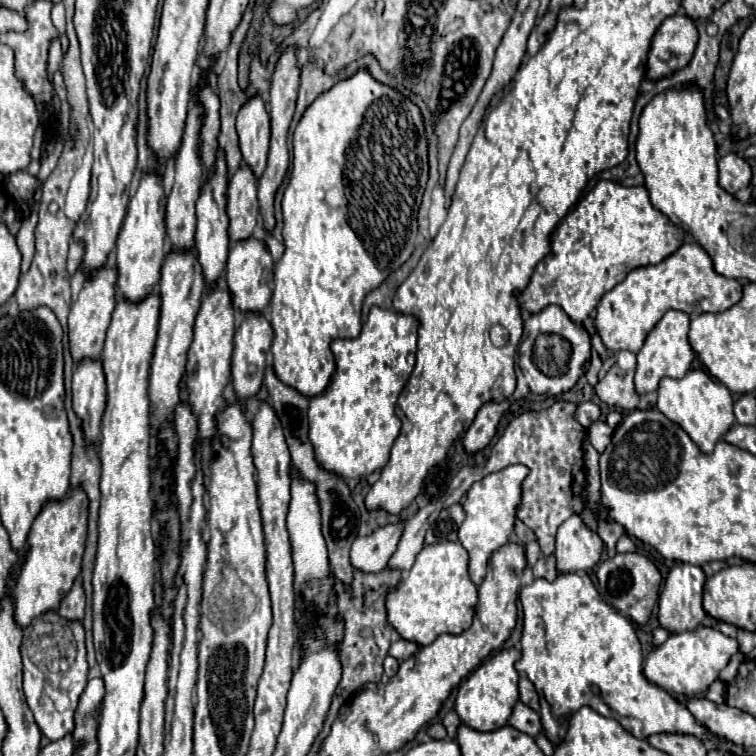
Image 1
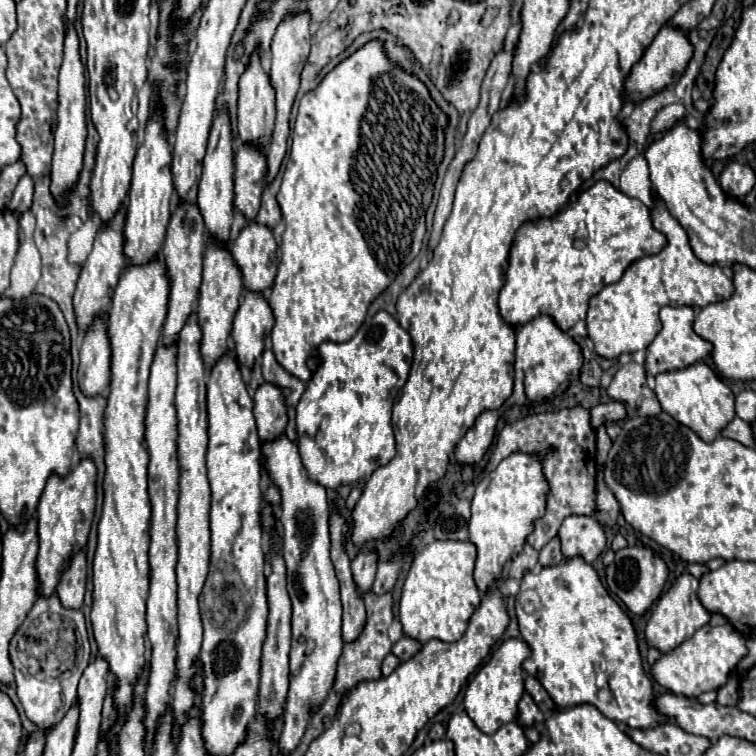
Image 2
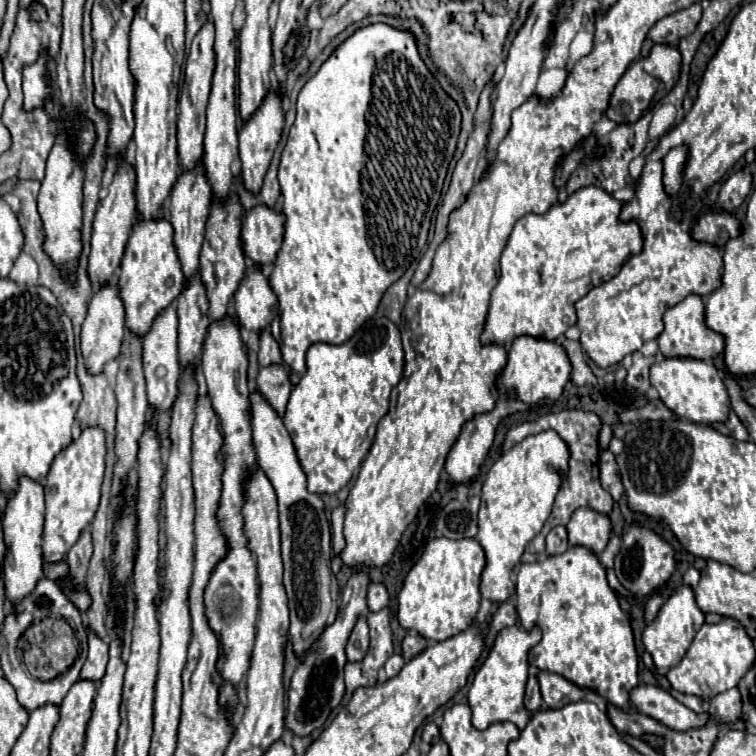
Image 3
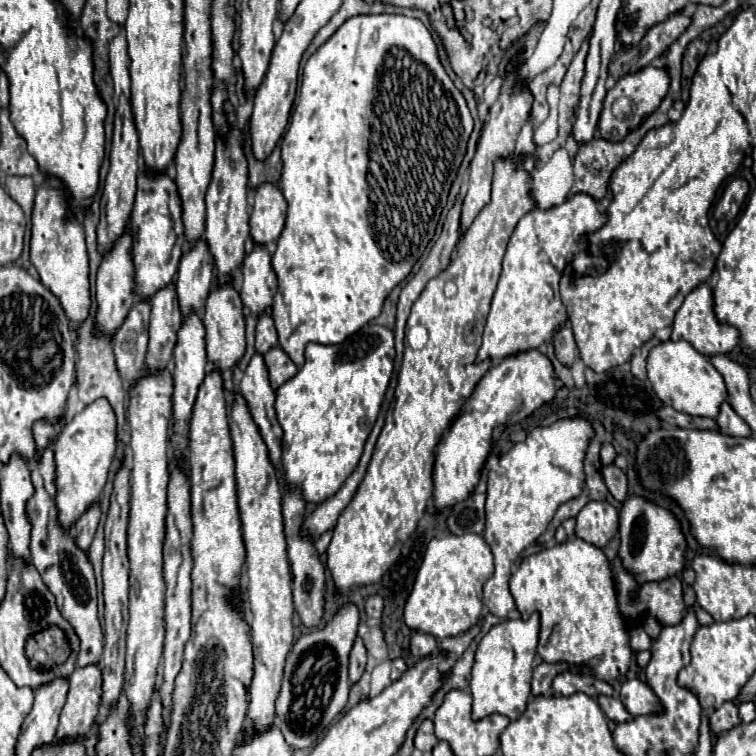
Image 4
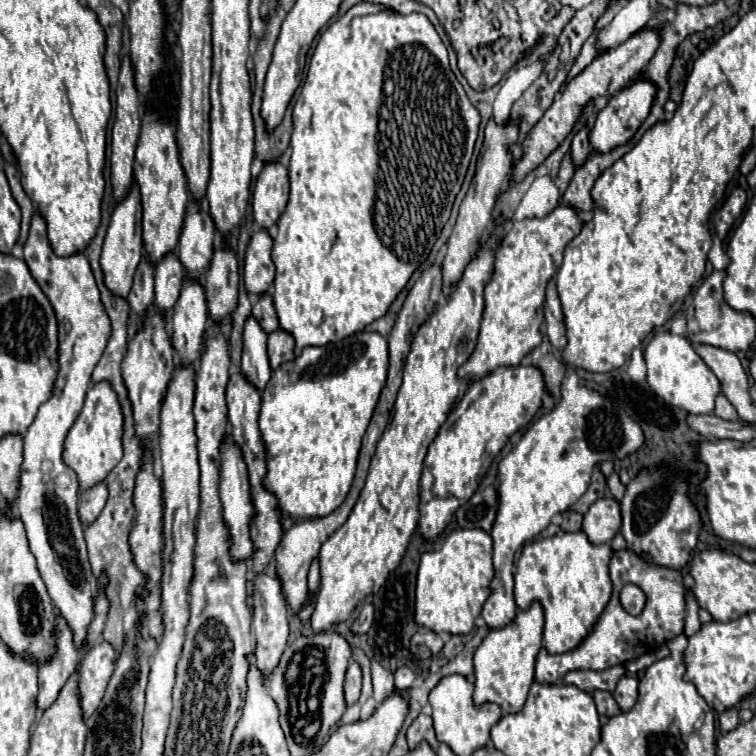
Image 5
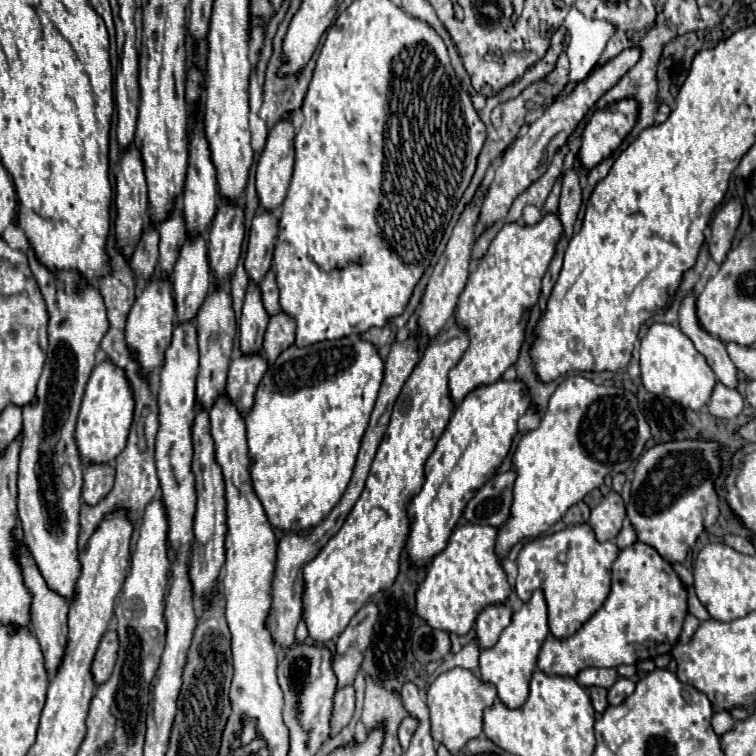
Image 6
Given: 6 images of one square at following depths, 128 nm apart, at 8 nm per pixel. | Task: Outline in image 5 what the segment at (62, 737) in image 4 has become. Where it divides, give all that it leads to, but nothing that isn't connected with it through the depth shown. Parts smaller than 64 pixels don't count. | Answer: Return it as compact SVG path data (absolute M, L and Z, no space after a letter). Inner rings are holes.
M108 642L94 644L78 666L78 694L80 694L80 708L84 718L96 712L108 680L114 672L116 652Z

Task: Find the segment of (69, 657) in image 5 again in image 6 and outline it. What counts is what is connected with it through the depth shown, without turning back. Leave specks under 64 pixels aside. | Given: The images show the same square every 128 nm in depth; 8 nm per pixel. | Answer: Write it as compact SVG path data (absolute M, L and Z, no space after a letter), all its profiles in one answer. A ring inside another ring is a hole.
M22 546L18 550L18 558L20 558L20 566L22 566L24 584L34 596L34 600L32 600L32 630L34 630L34 636L38 638L38 642L40 642L48 678L52 678L52 676L56 676L56 672L58 672L58 668L64 660L64 652L66 652L66 644L68 644L68 608L70 608L70 604L68 604L66 598L58 596L56 592L52 592L46 586L46 582L44 582L42 574L38 572L34 560L28 556L26 546Z

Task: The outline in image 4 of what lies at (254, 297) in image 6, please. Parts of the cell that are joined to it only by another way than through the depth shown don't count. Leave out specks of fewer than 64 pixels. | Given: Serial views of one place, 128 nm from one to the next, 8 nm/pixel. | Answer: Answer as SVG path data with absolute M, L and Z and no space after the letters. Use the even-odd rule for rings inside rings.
M254 354L254 358L250 360L238 392L244 396L244 400L248 400L248 410L252 412L252 418L260 428L260 436L264 436L264 444L268 448L268 456L274 468L282 472L282 464L280 464L282 432L280 432L280 424L276 424L276 410L272 408L274 390L270 388L264 358L260 354Z

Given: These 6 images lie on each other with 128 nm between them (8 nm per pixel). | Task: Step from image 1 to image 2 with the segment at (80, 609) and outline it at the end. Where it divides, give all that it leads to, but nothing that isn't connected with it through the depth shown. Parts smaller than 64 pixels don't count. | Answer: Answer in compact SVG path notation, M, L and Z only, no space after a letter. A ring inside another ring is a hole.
M82 550L70 560L70 566L62 574L56 594L64 604L64 608L82 608L84 590L86 590L86 554Z

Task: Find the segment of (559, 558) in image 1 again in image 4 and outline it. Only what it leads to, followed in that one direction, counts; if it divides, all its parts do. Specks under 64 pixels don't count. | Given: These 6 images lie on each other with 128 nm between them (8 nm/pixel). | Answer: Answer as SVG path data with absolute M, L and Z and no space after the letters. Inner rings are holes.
M588 502L576 516L576 536L604 548L618 530L618 512L608 502Z

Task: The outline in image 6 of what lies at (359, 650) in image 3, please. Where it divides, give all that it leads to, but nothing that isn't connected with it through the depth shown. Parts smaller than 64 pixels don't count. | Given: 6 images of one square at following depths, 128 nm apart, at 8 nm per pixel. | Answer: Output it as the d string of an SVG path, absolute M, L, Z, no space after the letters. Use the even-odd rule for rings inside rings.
M344 686L338 688L336 696L334 696L334 714L332 714L332 734L338 734L350 720L354 714L354 702L356 702L356 694L354 694L354 686Z

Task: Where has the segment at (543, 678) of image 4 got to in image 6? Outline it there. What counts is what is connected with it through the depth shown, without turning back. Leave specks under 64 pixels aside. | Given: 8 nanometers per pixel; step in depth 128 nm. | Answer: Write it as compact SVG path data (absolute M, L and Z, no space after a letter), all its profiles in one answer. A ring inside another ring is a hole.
M634 542L620 550L612 566L612 590L604 606L570 638L546 638L538 654L538 670L554 676L574 678L580 668L616 668L640 660L668 654L678 642L684 618L688 614L686 588L672 564L652 546Z

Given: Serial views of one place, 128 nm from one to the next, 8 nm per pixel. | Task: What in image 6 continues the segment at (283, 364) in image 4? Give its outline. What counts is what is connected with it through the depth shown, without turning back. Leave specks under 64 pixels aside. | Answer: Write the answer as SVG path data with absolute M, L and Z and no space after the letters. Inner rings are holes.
M280 312L270 318L270 324L264 334L264 358L268 360L268 364L272 364L272 360L276 360L280 352L294 344L294 332L296 324L290 316Z

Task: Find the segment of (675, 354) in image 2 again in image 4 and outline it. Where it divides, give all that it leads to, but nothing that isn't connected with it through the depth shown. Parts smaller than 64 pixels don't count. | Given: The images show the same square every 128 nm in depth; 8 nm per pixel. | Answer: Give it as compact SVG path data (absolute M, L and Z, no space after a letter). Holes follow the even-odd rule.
M700 284L694 288L682 302L682 306L676 312L674 324L672 324L672 336L670 340L686 340L704 356L716 356L716 354L728 354L738 344L738 330L734 326L718 324L714 312L712 312L712 292L706 284Z

